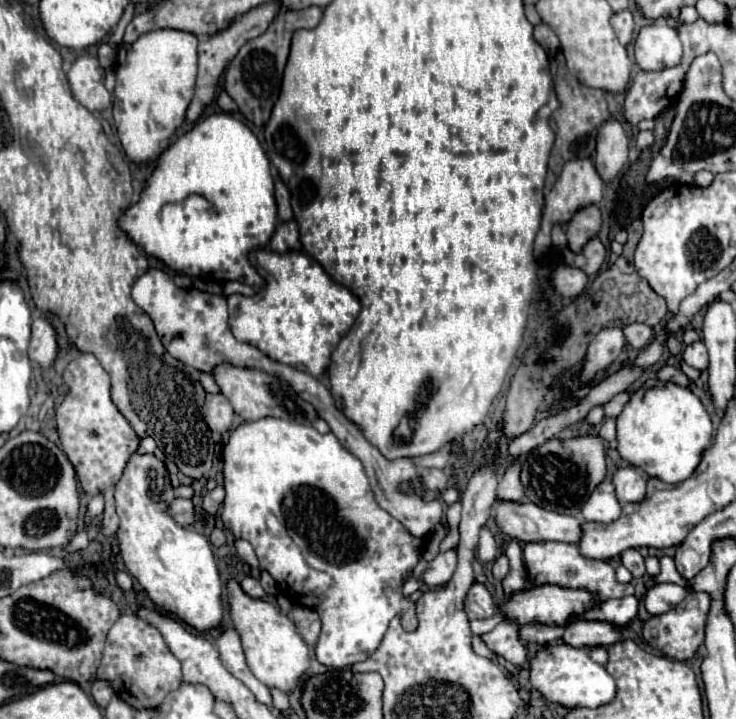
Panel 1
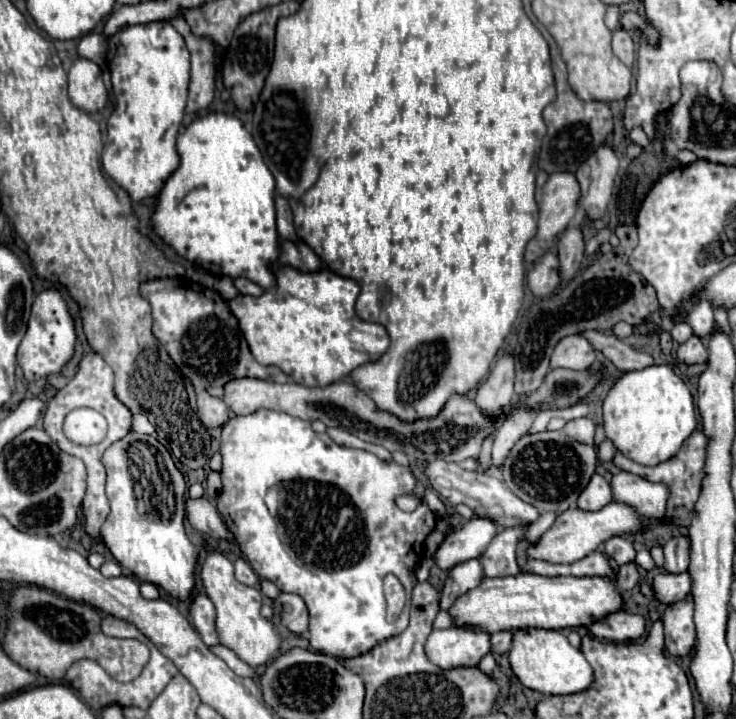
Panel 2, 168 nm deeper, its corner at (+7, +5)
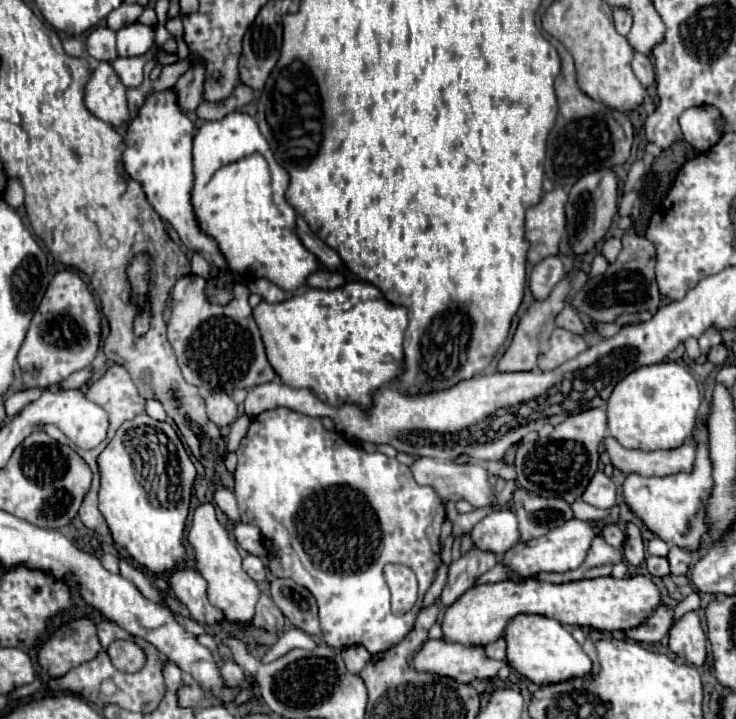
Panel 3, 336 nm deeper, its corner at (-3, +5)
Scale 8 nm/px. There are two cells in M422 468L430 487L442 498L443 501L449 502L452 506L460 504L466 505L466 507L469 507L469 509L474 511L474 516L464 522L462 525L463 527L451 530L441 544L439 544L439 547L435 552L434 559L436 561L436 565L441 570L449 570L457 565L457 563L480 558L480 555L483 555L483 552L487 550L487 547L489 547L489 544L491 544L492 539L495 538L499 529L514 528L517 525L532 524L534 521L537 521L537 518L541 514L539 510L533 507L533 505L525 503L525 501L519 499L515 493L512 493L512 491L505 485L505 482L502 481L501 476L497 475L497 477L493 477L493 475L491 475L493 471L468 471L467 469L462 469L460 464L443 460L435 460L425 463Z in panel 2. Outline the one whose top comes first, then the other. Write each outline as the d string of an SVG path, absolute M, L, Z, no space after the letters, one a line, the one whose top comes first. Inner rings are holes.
M435 460L425 463L422 468L430 487L442 498L443 501L449 502L452 506L460 504L466 505L466 507L469 507L469 509L474 511L474 516L484 517L490 521L495 521L499 526L499 529L532 524L534 521L537 521L537 518L541 514L539 510L533 507L533 505L525 503L525 501L519 499L515 493L512 493L512 491L505 485L505 482L502 481L501 476L497 475L497 477L493 477L493 475L491 475L493 471L468 471L467 469L462 469L460 464L443 460Z
M473 516L460 529L451 530L439 544L434 559L441 570L449 570L457 563L480 558L499 530L495 521Z

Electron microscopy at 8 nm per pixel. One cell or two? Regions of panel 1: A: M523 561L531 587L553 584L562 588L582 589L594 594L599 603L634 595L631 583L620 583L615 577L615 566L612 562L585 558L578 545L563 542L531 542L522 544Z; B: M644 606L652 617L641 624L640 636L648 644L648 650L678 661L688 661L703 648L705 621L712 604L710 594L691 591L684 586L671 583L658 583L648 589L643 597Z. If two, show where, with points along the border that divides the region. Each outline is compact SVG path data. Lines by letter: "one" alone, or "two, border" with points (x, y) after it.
A: one
B: two, border (690, 590), (681, 601), (667, 611), (652, 616)

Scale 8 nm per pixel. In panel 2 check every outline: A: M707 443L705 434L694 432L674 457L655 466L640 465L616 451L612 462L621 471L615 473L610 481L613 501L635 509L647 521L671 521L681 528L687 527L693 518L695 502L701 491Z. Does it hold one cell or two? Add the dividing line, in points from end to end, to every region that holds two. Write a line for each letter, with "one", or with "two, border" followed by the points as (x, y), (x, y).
A: two, border (621, 470), (668, 486), (669, 495), (665, 507), (667, 520)

